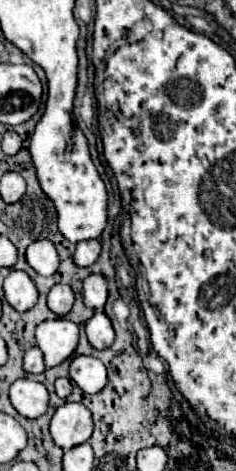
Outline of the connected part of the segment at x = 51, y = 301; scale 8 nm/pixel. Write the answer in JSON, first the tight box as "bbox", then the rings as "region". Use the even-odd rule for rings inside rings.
{"bbox":[48,284,74,316],"region":[[[54,284],[48,292],[48,308],[56,314],[56,316],[64,316],[70,312],[74,304],[74,292],[70,286],[66,284]]]}

